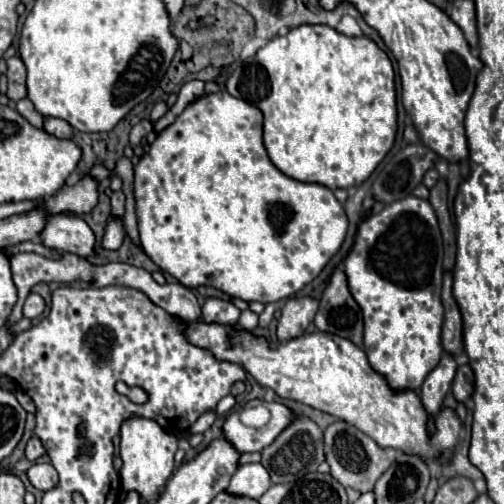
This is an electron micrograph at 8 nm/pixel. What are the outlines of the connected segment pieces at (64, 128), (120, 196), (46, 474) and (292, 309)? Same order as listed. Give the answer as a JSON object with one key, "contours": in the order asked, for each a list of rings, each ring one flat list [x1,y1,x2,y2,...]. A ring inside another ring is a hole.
{"contours":[[[46,117,44,119,44,131,58,137,58,139,72,139,74,137,74,129,62,121,62,119,52,119,52,117]],[[122,191,112,193,110,207,112,207,112,211,110,211,112,217,116,217,116,219,122,219,124,217,124,193]],[[34,463,28,469,28,479,40,491,50,491,58,485,58,473,50,463]],[[296,297,288,299,282,307,282,317,278,319,278,339,288,341,300,337,306,327,312,323,318,311,318,299,314,297]]]}

